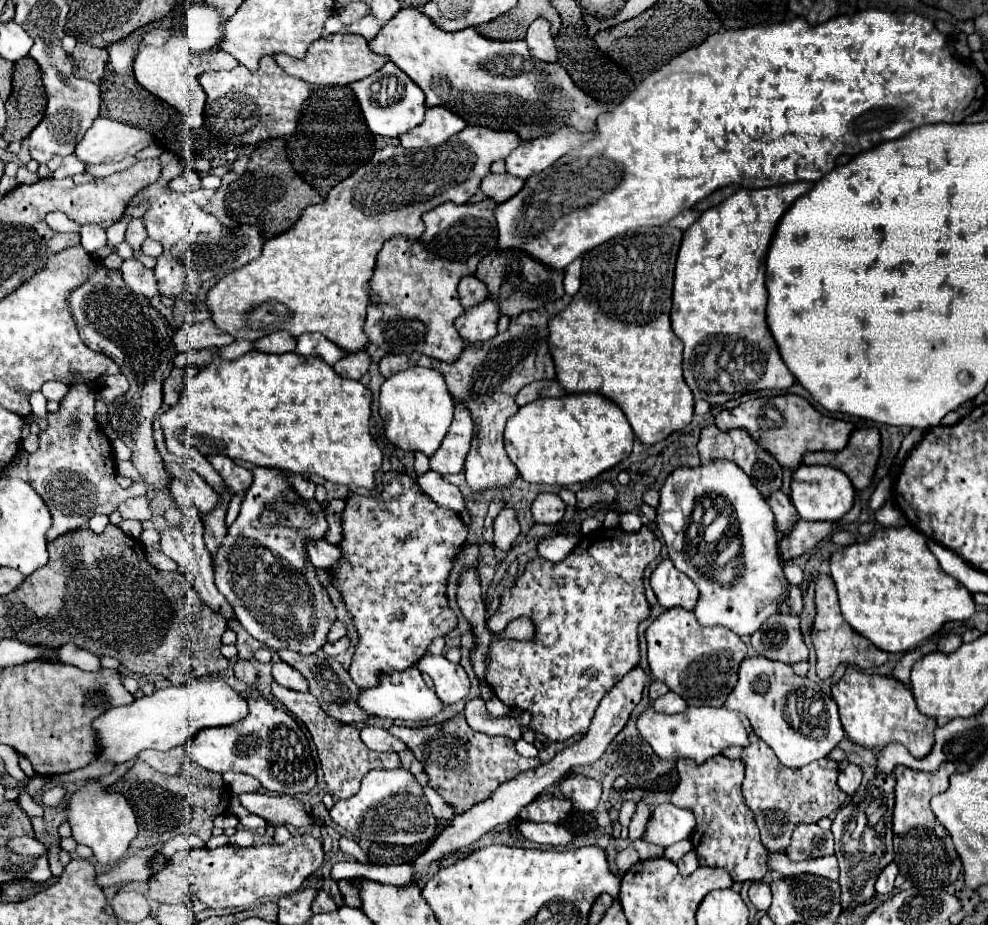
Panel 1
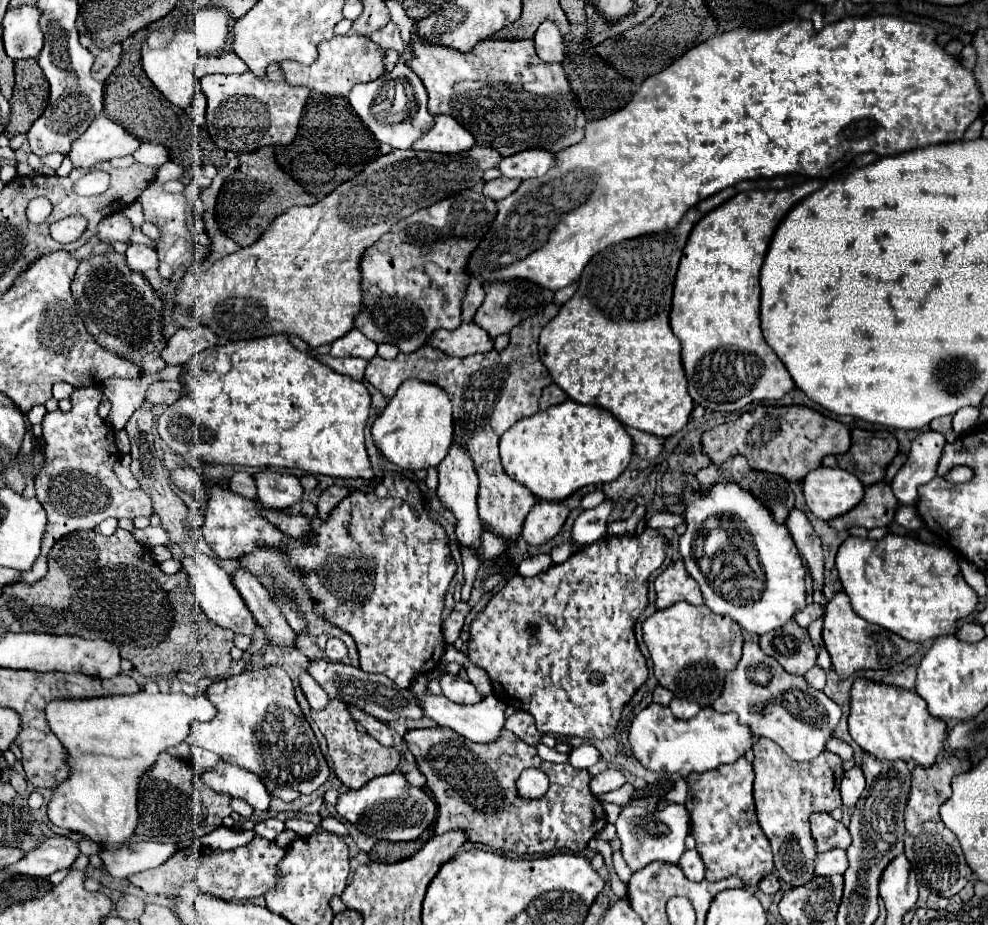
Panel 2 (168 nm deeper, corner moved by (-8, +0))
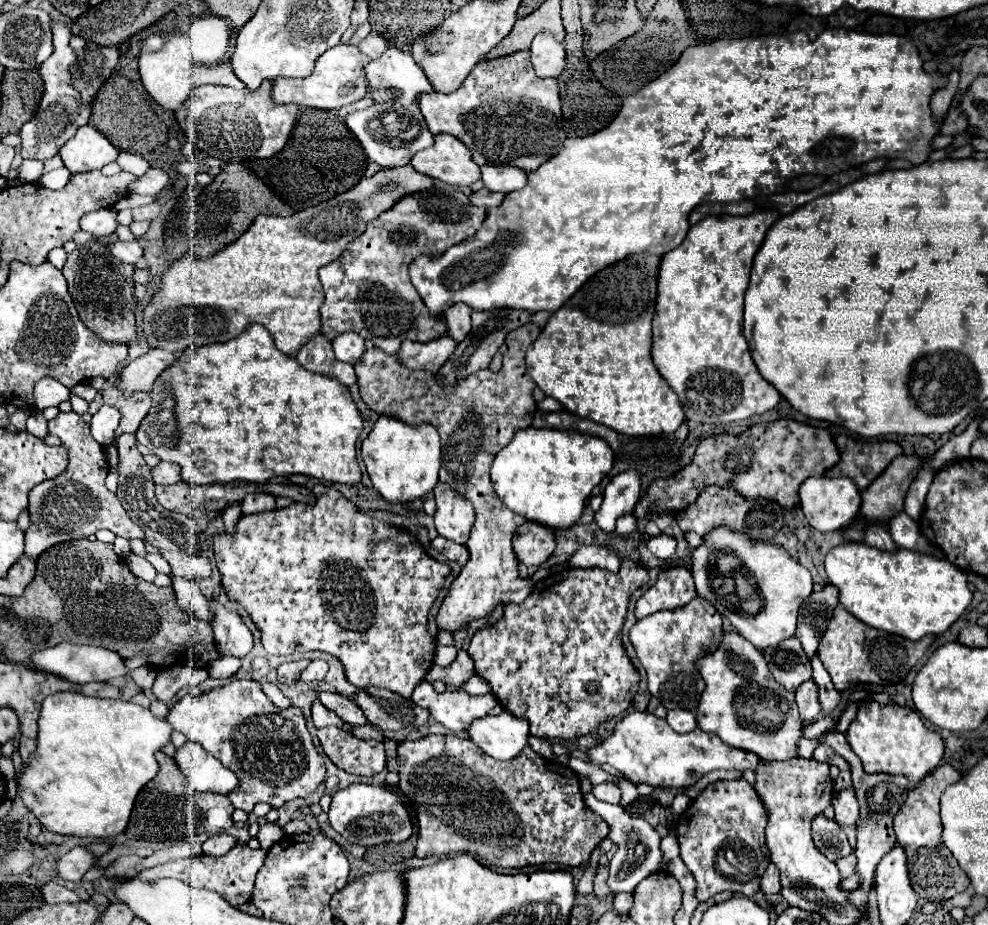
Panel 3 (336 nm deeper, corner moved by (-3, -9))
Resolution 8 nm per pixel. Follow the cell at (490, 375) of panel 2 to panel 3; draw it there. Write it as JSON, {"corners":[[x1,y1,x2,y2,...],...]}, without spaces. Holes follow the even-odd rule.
{"corners":[[526,323,524,327,518,327,516,331,510,331,508,337,506,337,508,351,504,353,502,369,496,371,496,373,490,371,490,369,476,371,476,373,468,375,466,379,462,379,456,385,440,385,436,373,412,371,412,369,404,367,398,357,386,355,378,347,366,351,360,359,360,363,354,365,356,375,358,375,360,395,372,411,376,411,378,415,398,417,398,419,402,419,410,425,418,425,418,423,428,421,438,429,440,441,442,441,440,481,450,485,452,489,456,489,464,497,468,497,474,505,476,523,474,523,470,539,466,543,466,547,470,551,470,561,462,567,460,575,454,579,454,583,450,587,450,593,444,599,444,603,440,607,440,613,438,613,438,629,448,629,450,633,456,633,464,623,470,623,476,617,484,617,498,603,520,603,520,601,524,601,532,591,532,579,520,579,518,559,516,559,516,553,512,551,512,537,514,537,516,529,524,523,524,519,520,519,520,515,512,515,512,511,508,511,508,507,504,507,504,503,500,503,500,499,496,499,496,491,490,483,490,465,492,465,492,459,496,457,496,453,512,439,512,435,516,431,526,429,526,427,532,425,534,411,536,411,536,401,534,401,532,393,534,393,536,383,528,375,524,361,526,361,526,349,534,343,534,339,540,335,540,331,542,331,542,327,538,327,534,323]]}

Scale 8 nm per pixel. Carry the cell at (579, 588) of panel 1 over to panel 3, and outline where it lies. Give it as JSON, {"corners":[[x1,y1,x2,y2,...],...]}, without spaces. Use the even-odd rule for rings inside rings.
{"corners":[[628,557,620,561,618,573,602,567,568,567,548,575,534,585,524,603,504,605,500,621,474,633,468,655,476,665,476,673,488,681,502,709,530,721,530,733,534,737,576,739,594,733,600,723,624,713,638,691,640,675,622,645,620,631,632,593,646,585,648,579,646,565]]}

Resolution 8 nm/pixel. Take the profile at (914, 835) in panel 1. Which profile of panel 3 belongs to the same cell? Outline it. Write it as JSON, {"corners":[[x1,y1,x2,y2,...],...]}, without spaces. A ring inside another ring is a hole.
{"corners":[[944,763,936,767,908,793,906,803,902,805,900,813,894,817,896,839,900,847,904,847,906,857,908,857,912,889,918,893,918,897,922,897,924,901,932,901,932,903,944,903,952,899,956,893,968,889,970,885,968,875,960,869,958,861,954,859,954,855,946,849,946,845,940,839,942,823,938,815,938,801,944,789,956,781,960,781,960,773,952,765]]}

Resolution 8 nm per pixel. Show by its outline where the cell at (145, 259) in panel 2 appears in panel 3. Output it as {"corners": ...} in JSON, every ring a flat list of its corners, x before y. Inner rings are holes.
{"corners":[[116,241,114,245,110,245,110,251,116,259,120,259,122,263,130,263,130,265,136,265,144,255,142,255,142,247,138,245,138,241]]}

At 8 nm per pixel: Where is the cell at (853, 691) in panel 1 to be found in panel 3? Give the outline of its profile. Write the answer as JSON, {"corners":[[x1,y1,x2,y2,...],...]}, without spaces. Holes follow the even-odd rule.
{"corners":[[872,699,858,703,858,713,846,731,846,739,852,751,860,757,866,773,882,771,890,775,904,775,914,785,936,769,944,755,942,737,936,731,926,729,912,707,898,707,894,703,882,705]]}

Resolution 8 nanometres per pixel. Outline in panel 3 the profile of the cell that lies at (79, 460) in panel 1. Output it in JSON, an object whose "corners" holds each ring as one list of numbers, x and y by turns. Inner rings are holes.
{"corners":[[70,411,70,413,58,413,56,419,48,421,48,433,60,437,62,447,68,451,68,467,56,479,42,481,40,485,36,485,30,491,30,507,28,507,28,511,30,511,30,527,26,531,26,555,28,555,28,559,38,559,40,553,44,553,48,547,52,547,56,543,90,537,98,529,108,529,114,535,124,537,124,539,134,539,134,537,136,539,144,539,142,527,136,525,130,519,126,509,120,505,118,497,104,487,104,479,108,475,108,461,104,459,104,447,98,441,94,441,92,435,90,435,90,419,92,419,90,413,82,413,80,415,76,411]]}

